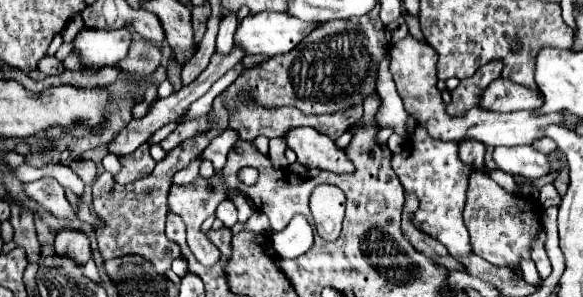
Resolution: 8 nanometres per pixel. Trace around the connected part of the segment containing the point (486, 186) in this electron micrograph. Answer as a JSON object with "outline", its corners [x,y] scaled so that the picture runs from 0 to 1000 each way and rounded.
{"outline":[[[813,576],[806,596],[803,670],[796,697],[796,751],[806,778],[806,811],[816,859],[847,892],[889,892],[892,872],[909,865],[909,811],[926,758],[926,704],[913,670],[906,677],[895,663],[892,684],[889,657],[868,650],[837,589]]]}

